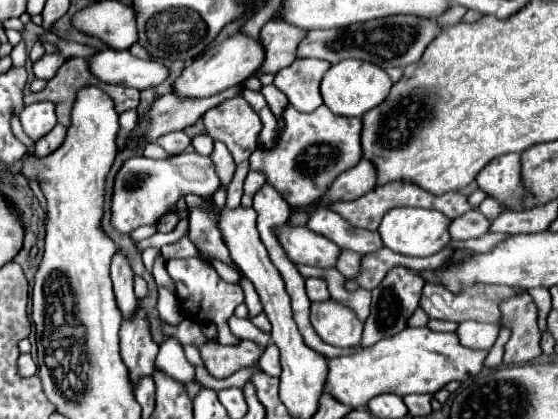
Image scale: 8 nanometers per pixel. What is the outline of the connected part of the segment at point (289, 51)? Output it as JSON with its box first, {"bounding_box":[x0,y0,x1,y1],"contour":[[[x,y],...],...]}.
{"bounding_box":[258,20,306,74],"contour":[[[270,20],[258,36],[258,42],[264,48],[264,62],[260,72],[276,74],[278,70],[290,66],[290,62],[296,58],[296,46],[302,40],[302,34],[306,32],[288,26],[282,20]]]}

